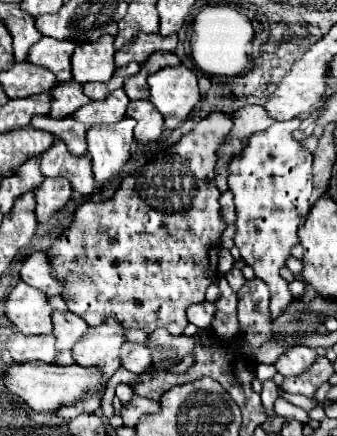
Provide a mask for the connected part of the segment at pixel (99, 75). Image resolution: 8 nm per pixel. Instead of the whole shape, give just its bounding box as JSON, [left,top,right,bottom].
[72,36,114,82]

